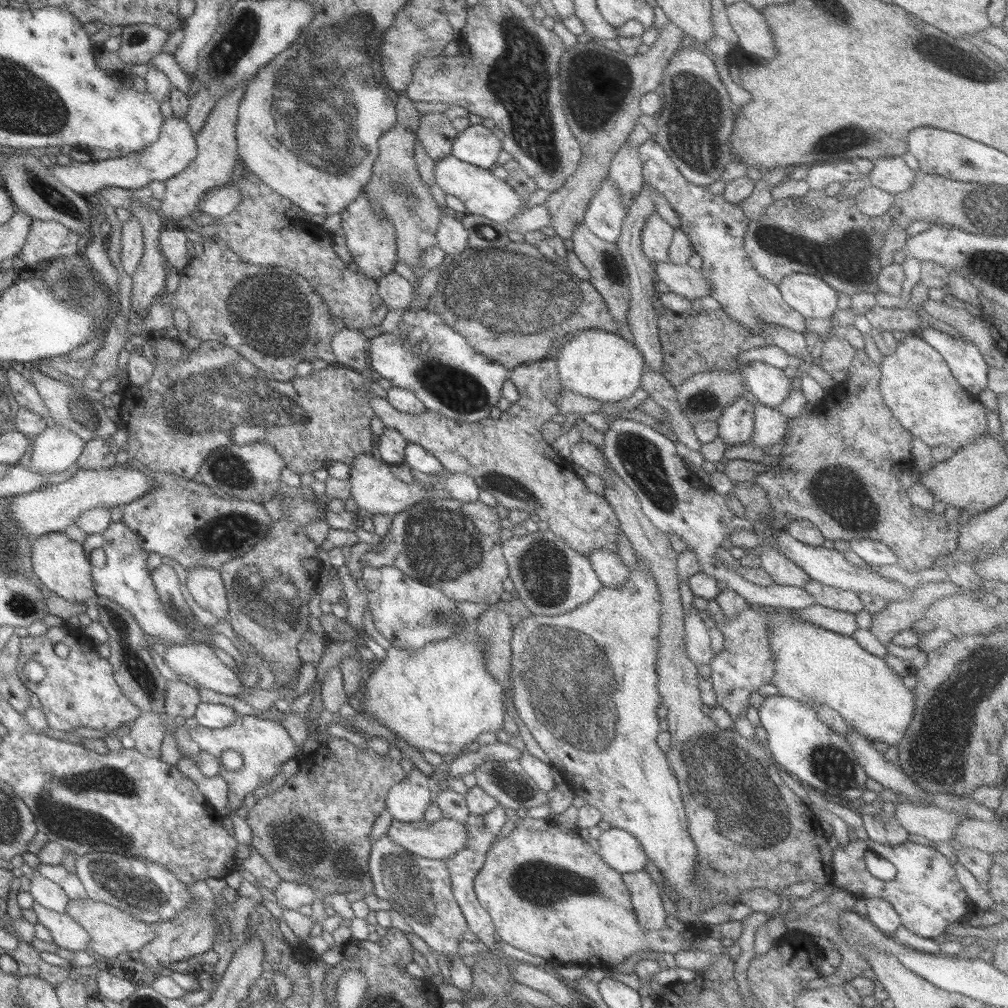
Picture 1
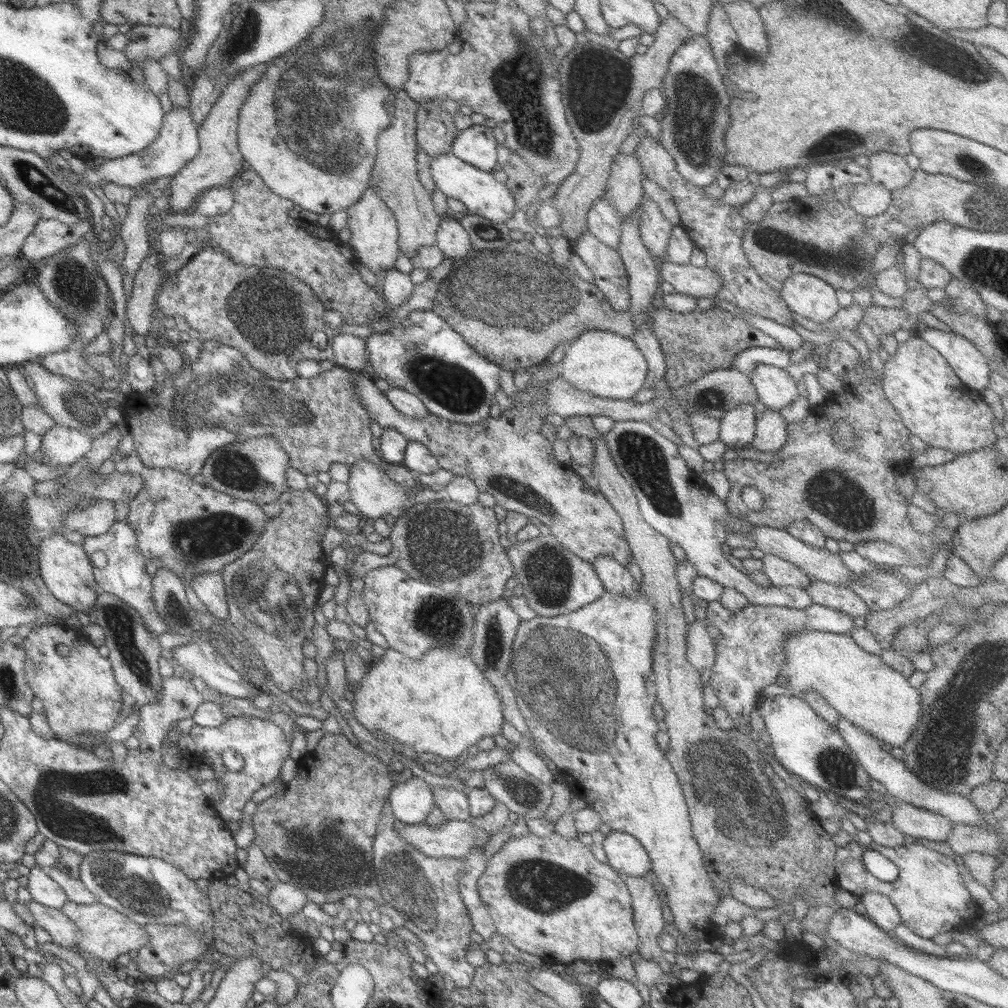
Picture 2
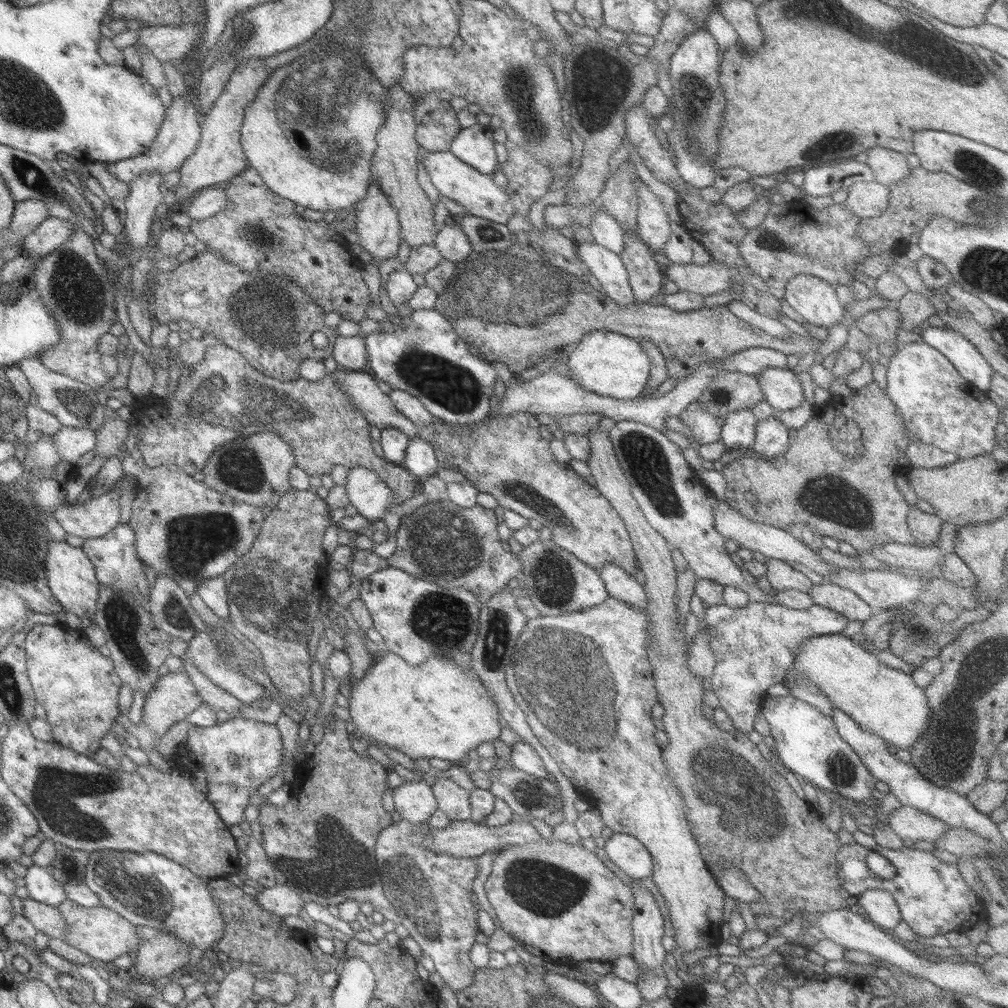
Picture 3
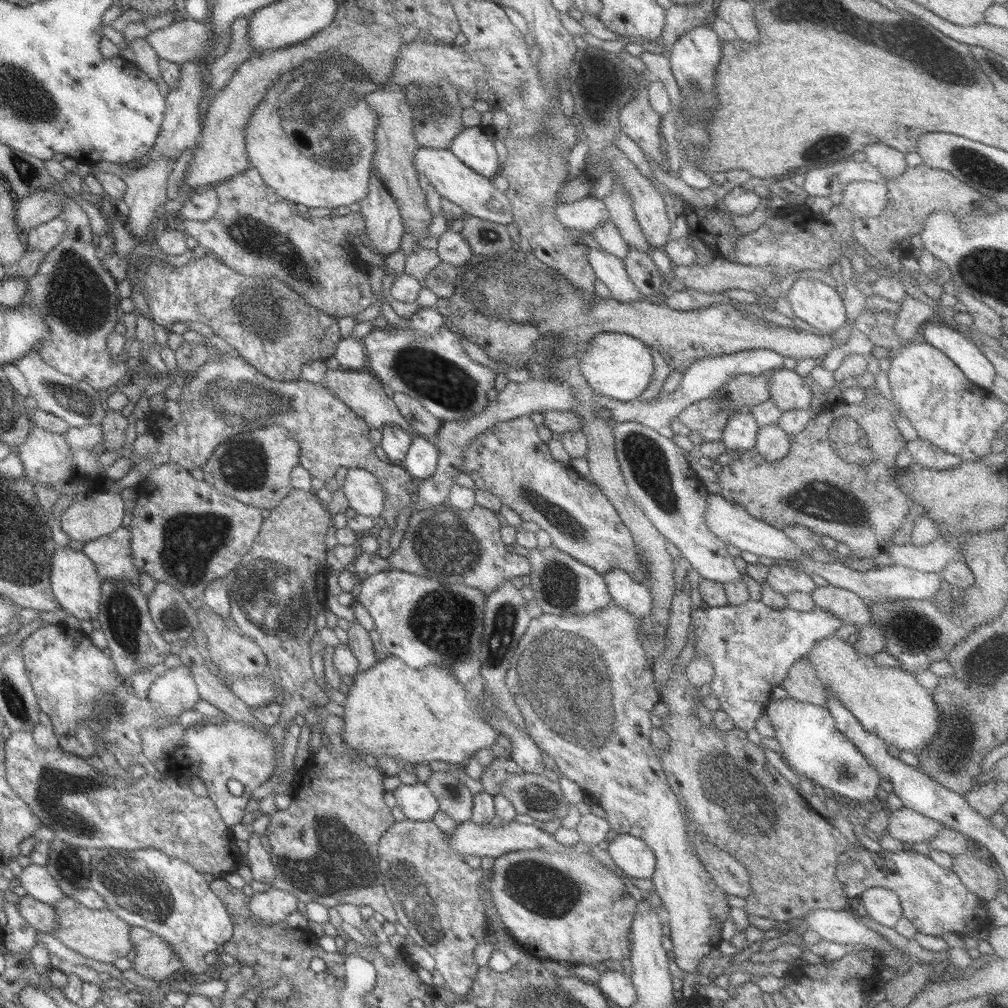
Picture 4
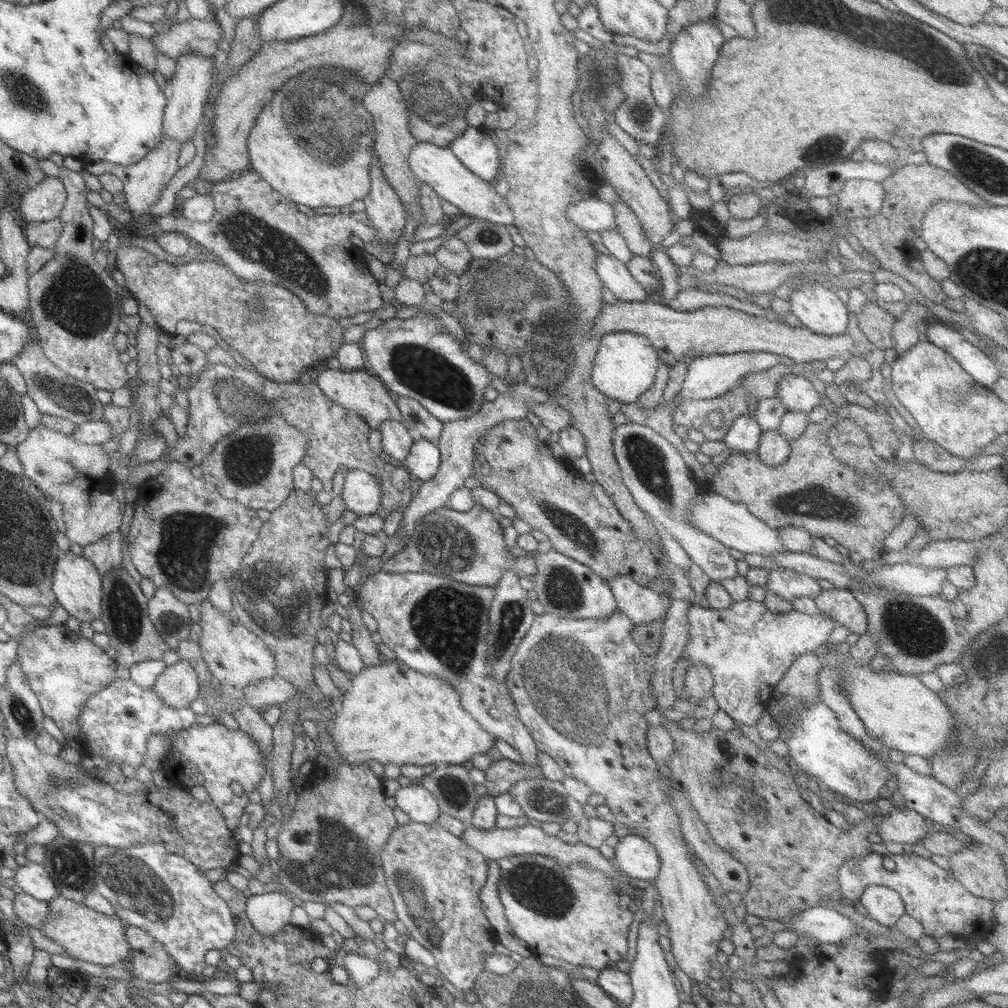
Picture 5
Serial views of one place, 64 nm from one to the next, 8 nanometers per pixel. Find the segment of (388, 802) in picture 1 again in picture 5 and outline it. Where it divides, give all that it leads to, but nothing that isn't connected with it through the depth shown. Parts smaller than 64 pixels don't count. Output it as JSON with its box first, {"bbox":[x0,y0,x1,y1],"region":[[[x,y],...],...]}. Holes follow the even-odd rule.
{"bbox":[394,785,440,824],"region":[[[421,785],[399,787],[394,793],[394,801],[397,808],[407,815],[411,822],[431,824],[440,814],[437,801]]]}

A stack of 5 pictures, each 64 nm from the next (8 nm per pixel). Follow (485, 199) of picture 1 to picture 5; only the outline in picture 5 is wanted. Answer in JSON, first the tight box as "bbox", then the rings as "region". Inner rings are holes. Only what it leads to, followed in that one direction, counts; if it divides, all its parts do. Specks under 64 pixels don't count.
{"bbox":[407,142,514,226],"region":[[[415,142],[415,146],[409,150],[407,165],[418,181],[431,187],[441,201],[444,200],[459,209],[460,215],[503,226],[512,225],[514,222],[507,202],[504,197],[495,193],[492,182],[485,182],[473,175],[448,147],[439,148],[435,144]]]}

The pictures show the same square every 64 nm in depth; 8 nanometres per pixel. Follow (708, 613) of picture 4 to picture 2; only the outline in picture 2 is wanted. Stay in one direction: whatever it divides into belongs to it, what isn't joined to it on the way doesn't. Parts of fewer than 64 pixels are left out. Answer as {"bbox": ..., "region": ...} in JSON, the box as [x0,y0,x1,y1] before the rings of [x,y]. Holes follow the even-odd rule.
{"bbox":[705,601,853,733],"region":[[[718,601],[707,603],[705,621],[718,630],[717,640],[713,642],[715,654],[715,667],[713,669],[713,686],[715,697],[718,699],[718,708],[721,708],[731,720],[734,729],[739,733],[749,730],[749,713],[757,709],[757,698],[761,696],[761,689],[775,684],[777,674],[783,663],[783,639],[793,631],[811,630],[819,632],[832,632],[833,634],[849,634],[853,629],[853,621],[849,615],[811,603],[802,609],[781,608],[779,606],[757,606],[748,603],[737,612],[725,610]]]}

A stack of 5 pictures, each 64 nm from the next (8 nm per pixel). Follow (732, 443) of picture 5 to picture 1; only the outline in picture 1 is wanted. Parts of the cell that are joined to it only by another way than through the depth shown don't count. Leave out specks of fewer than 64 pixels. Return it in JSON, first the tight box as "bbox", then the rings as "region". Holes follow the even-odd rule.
{"bbox":[716,398,753,446],"region":[[[737,398],[723,407],[716,420],[717,437],[727,446],[750,442],[753,433],[753,401]]]}

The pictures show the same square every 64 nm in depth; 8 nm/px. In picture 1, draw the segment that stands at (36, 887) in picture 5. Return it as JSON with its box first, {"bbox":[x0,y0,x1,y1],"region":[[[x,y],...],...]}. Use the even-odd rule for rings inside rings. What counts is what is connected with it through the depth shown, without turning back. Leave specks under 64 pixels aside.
{"bbox":[28,869,69,913],"region":[[[33,869],[33,874],[29,877],[29,881],[28,892],[32,896],[33,903],[37,903],[43,908],[63,913],[69,900],[65,892],[57,884],[39,876],[36,869]]]}

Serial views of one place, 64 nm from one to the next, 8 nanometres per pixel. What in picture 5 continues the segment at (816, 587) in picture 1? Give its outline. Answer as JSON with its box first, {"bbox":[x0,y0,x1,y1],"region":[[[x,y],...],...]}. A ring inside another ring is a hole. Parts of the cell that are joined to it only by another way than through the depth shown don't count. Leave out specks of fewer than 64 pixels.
{"bbox":[813,588,866,635],"region":[[[821,588],[813,598],[813,602],[822,615],[829,617],[837,625],[856,635],[866,632],[866,616],[859,601],[851,591]]]}

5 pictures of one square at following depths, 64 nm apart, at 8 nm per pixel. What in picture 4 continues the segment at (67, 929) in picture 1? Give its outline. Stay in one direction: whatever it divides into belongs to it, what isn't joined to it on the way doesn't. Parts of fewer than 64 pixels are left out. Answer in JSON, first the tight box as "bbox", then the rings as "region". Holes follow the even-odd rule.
{"bbox":[15,895,57,934],"region":[[[24,895],[19,896],[15,906],[19,915],[25,919],[29,927],[33,927],[37,932],[50,934],[57,926],[55,921],[55,911],[49,904],[39,902],[33,897]]]}

